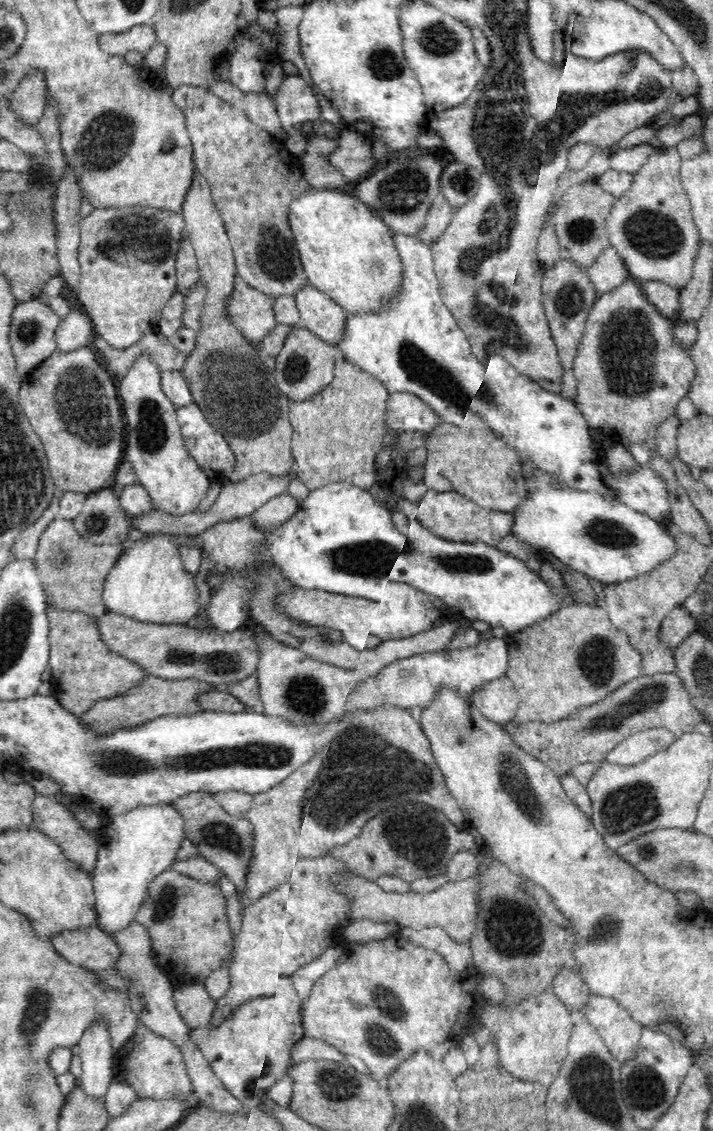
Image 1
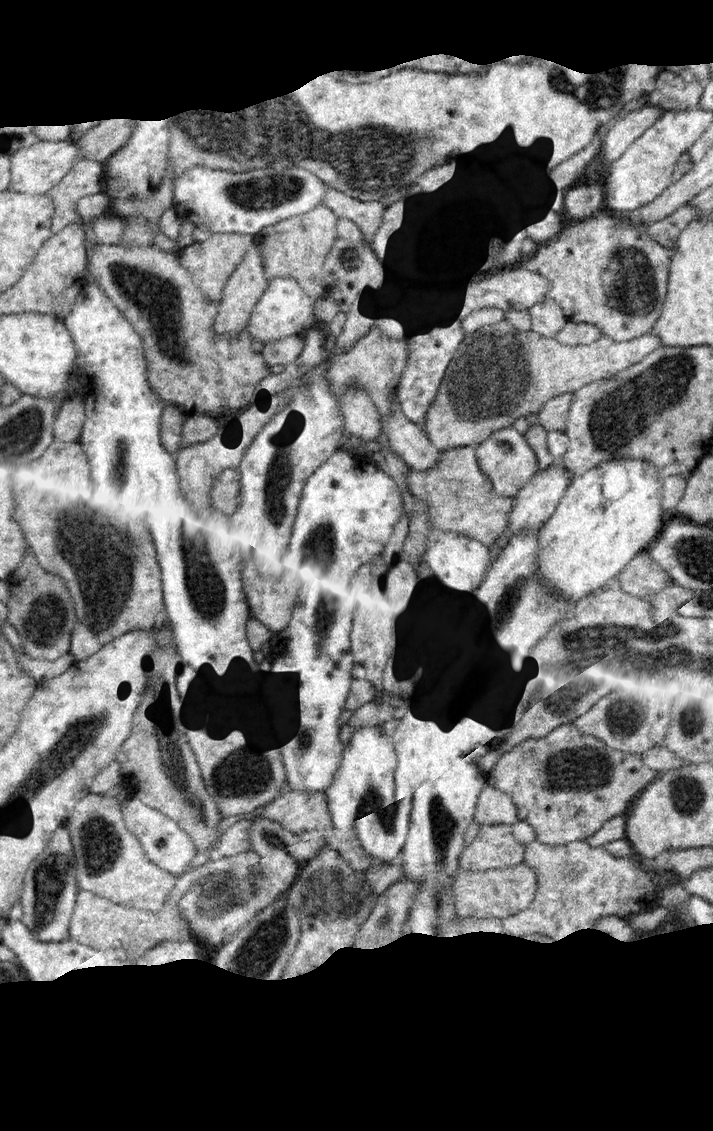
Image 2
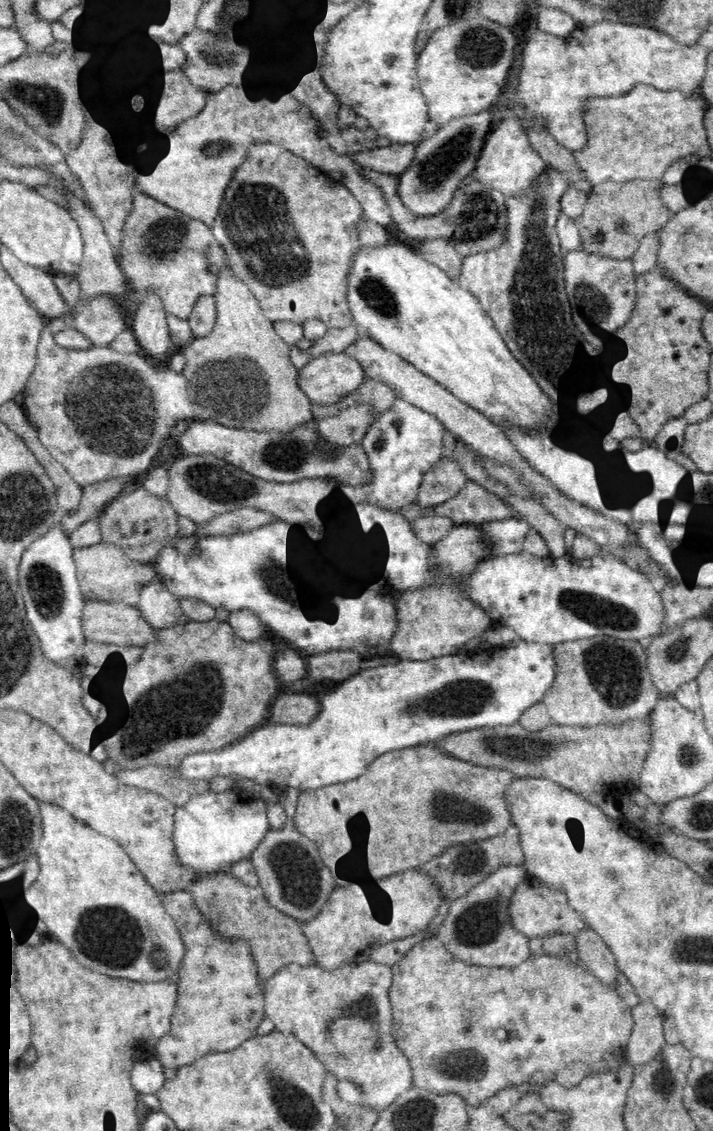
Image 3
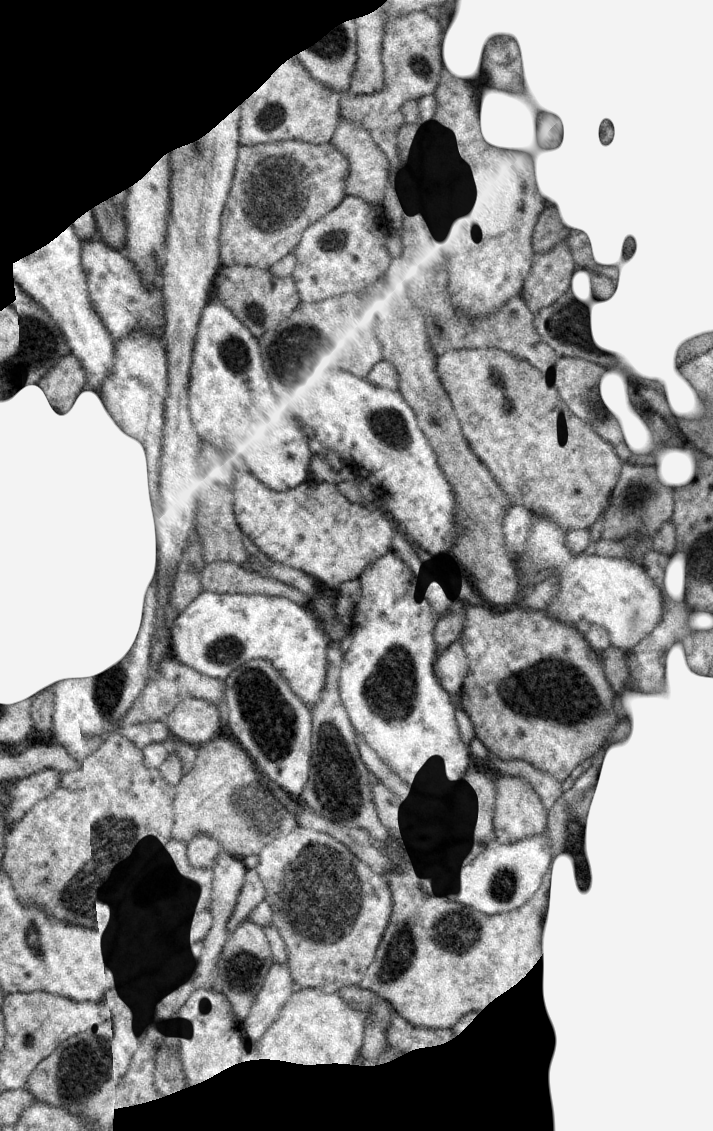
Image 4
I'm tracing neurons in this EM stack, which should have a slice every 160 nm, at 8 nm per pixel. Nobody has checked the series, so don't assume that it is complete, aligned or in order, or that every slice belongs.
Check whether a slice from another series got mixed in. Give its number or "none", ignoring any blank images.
none

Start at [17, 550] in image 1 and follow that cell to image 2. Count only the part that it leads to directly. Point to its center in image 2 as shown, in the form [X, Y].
[366, 216]

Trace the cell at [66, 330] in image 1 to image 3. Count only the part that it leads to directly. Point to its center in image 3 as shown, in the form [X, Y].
[103, 319]

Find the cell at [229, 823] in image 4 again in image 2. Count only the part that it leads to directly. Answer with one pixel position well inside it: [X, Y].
[509, 375]

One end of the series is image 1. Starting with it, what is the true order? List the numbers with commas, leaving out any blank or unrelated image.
1, 2, 3, 4

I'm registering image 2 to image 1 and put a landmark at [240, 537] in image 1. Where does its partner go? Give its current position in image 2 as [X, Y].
[340, 403]

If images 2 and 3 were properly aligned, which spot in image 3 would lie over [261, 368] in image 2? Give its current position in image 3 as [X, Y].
[227, 621]

